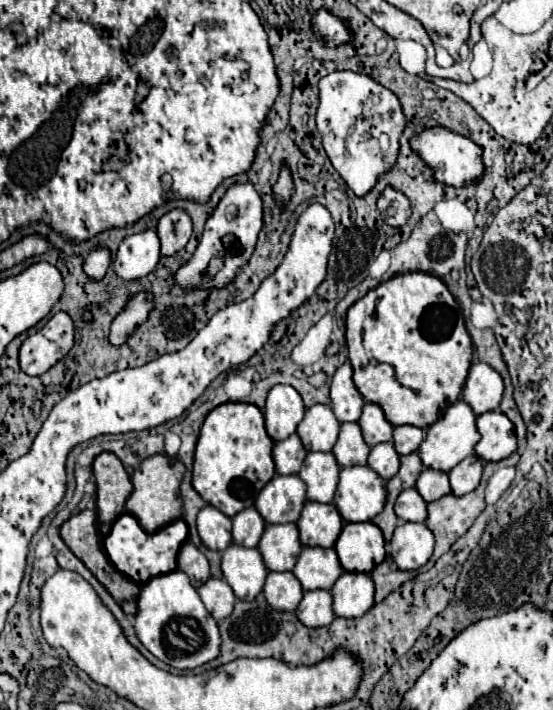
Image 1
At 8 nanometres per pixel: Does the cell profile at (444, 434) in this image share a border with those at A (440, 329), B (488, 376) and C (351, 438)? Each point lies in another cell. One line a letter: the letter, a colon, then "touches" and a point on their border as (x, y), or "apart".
A: touches (442, 413)
B: touches (470, 407)
C: apart

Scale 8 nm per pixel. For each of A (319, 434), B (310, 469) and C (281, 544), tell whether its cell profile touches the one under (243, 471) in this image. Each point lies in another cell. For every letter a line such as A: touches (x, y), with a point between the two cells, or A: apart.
A: apart
B: apart
C: apart

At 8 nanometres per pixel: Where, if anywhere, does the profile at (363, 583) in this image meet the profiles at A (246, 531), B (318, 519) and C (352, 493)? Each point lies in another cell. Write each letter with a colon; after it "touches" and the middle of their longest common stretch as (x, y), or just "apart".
A: apart
B: apart
C: apart

